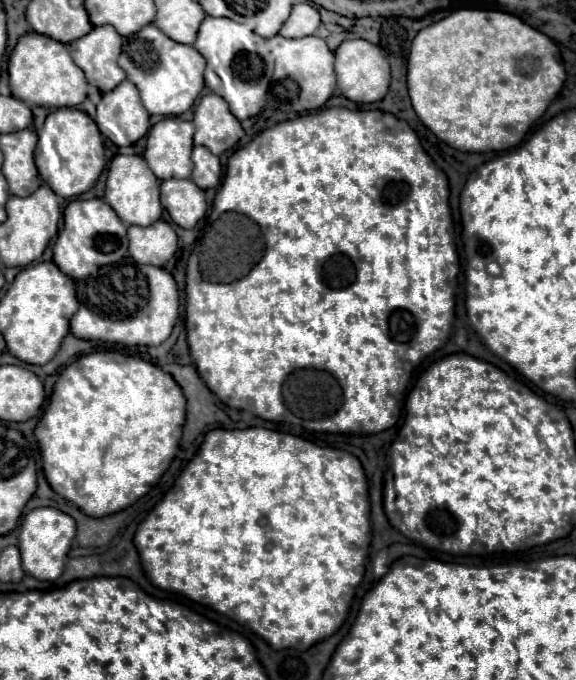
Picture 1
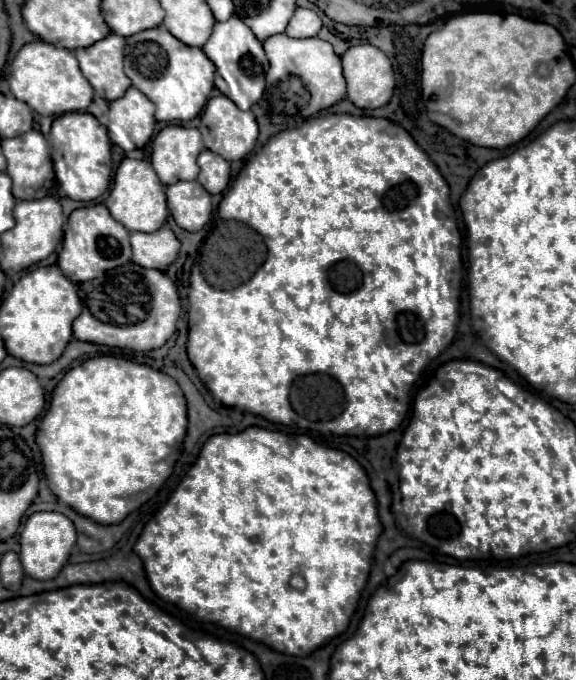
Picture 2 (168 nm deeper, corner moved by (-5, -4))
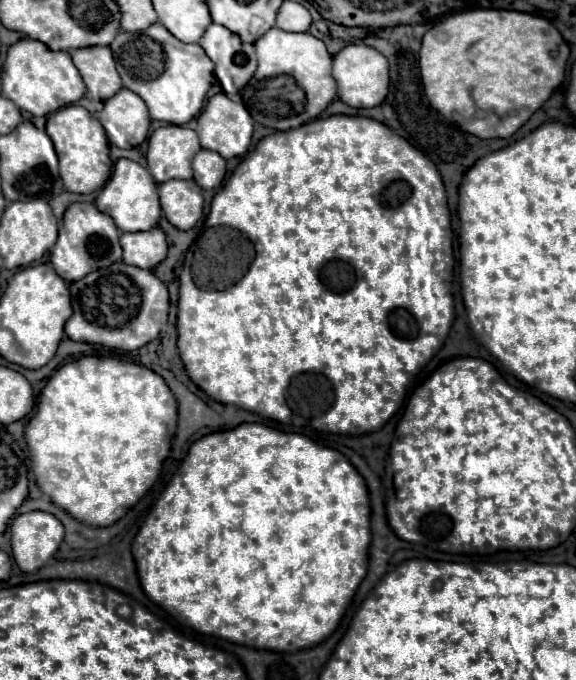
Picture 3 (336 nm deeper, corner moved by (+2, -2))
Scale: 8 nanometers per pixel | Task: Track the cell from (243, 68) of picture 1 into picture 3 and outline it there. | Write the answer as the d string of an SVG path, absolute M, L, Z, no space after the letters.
M212 23L206 29L206 33L202 35L200 45L204 47L206 55L216 63L216 71L214 73L216 73L222 89L228 95L238 93L250 81L250 77L254 75L254 71L256 71L256 53L254 53L254 47L250 43L242 43L242 39L236 33L228 31L226 27L222 27L218 23Z

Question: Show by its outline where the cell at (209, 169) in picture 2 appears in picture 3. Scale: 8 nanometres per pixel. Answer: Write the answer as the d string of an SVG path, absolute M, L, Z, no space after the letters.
M202 149L192 161L192 169L194 169L194 181L202 189L216 189L220 187L226 175L226 161L218 153Z

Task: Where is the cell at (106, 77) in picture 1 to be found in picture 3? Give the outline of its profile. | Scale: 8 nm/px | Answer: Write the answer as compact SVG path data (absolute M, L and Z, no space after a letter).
M86 47L70 51L70 57L88 87L86 95L90 99L106 101L122 89L122 79L108 47Z

